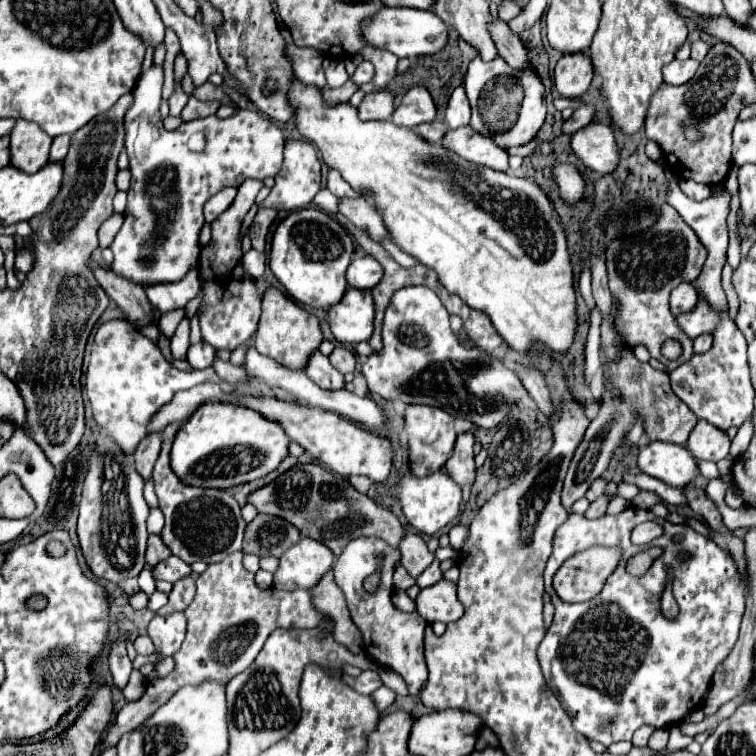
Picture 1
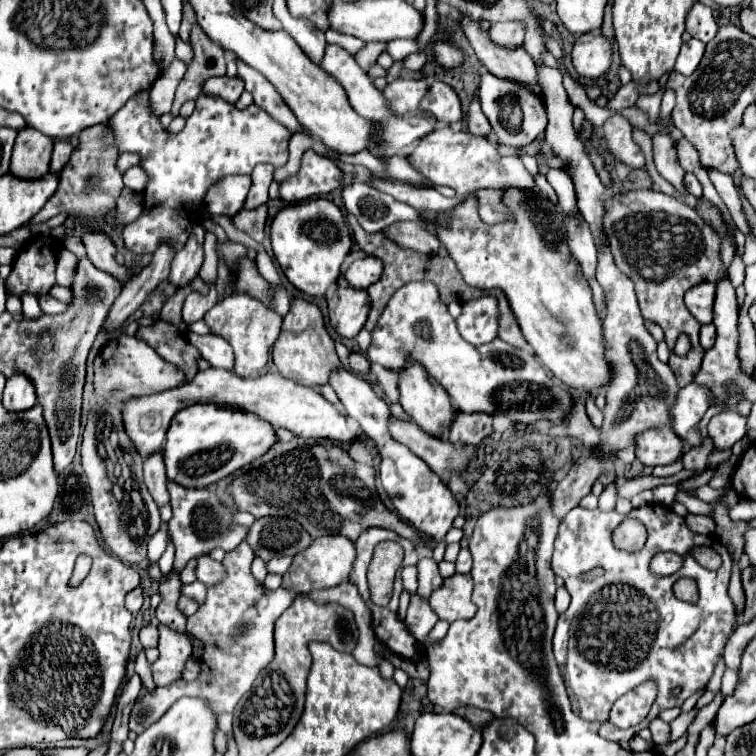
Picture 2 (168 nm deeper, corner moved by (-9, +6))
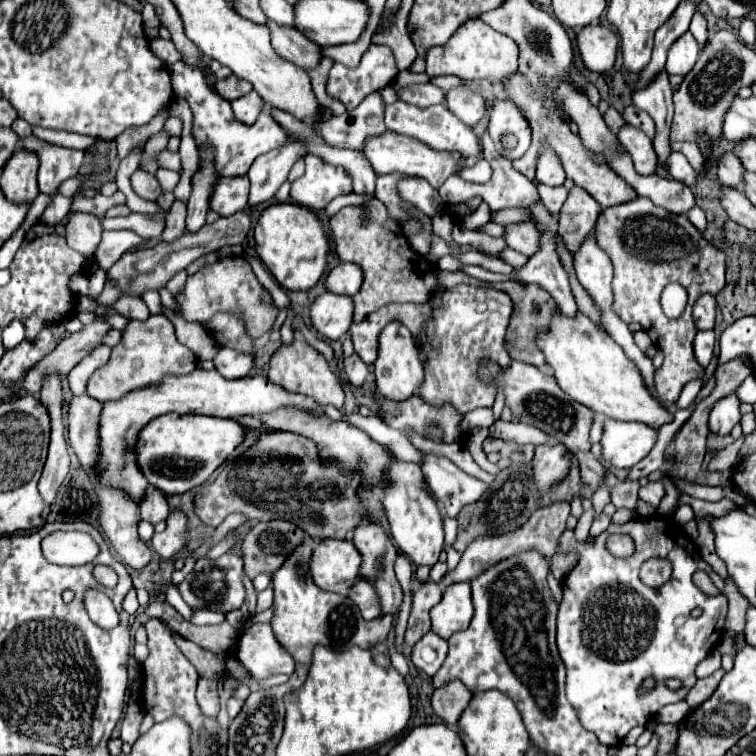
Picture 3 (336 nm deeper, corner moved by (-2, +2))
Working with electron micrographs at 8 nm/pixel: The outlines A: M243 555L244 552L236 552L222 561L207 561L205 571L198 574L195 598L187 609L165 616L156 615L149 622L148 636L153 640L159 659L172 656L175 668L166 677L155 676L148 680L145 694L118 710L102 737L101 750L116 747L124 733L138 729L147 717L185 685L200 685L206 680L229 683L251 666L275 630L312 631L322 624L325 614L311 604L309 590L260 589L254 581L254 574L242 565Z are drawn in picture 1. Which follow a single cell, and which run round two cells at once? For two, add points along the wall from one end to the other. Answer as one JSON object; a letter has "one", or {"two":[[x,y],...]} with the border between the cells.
{"A":{"two":[[184,612],[186,619],[185,636],[180,646],[171,655]]}}

